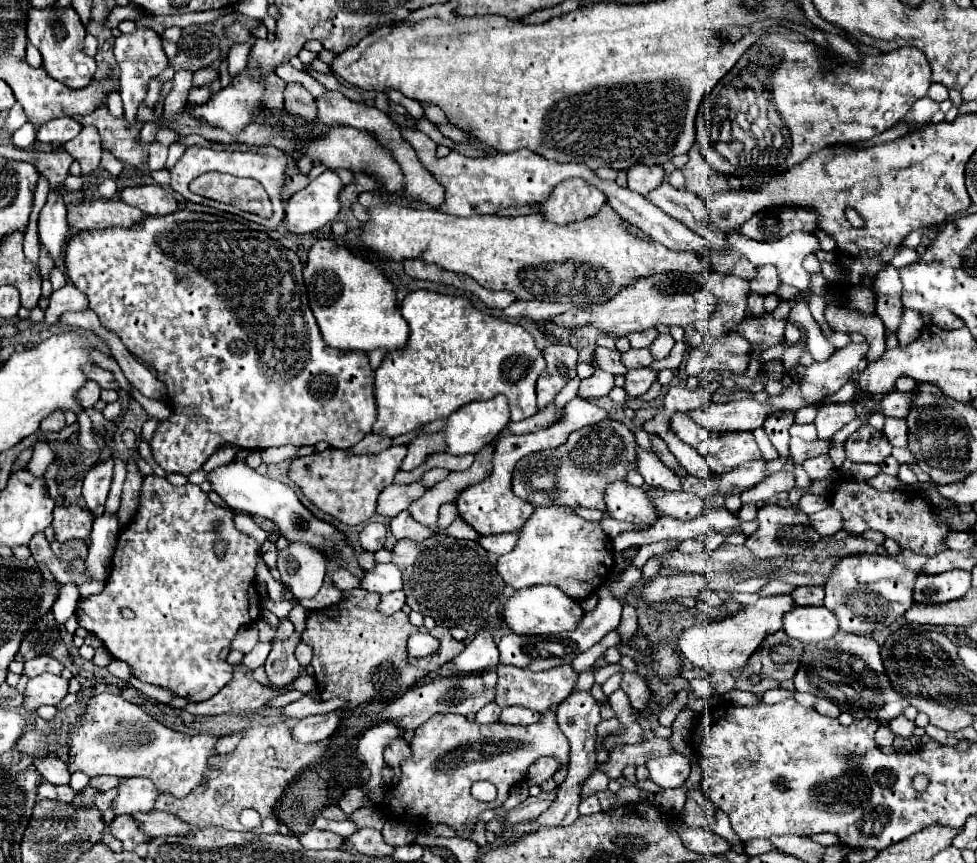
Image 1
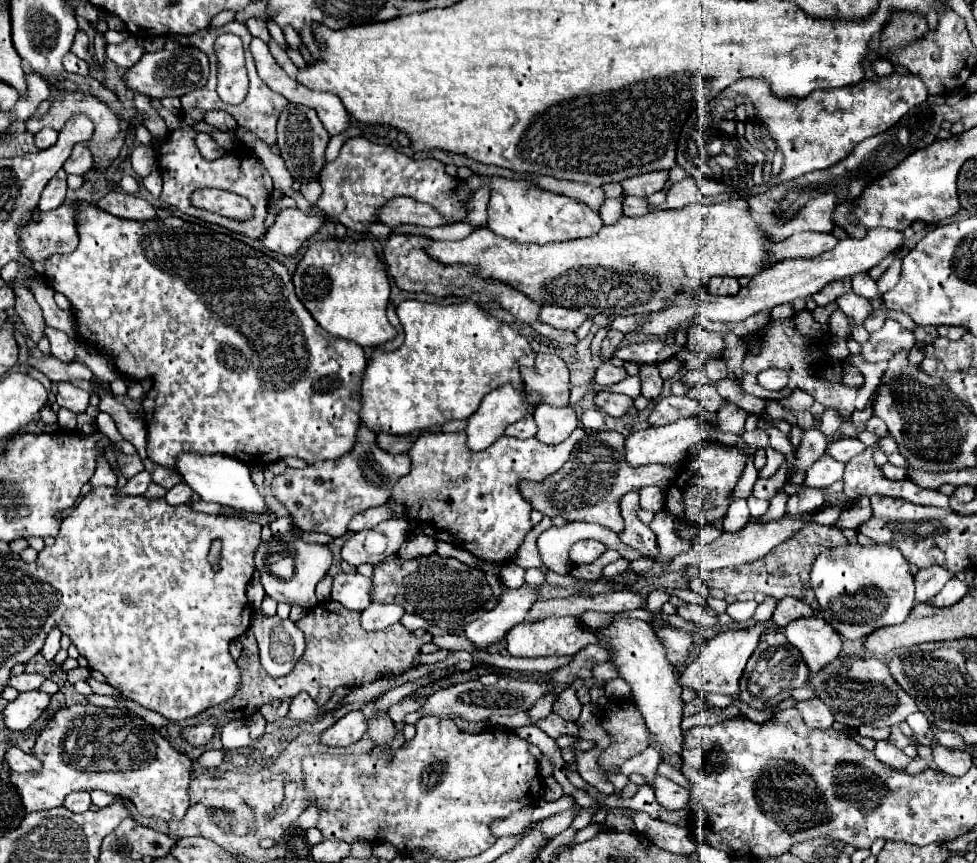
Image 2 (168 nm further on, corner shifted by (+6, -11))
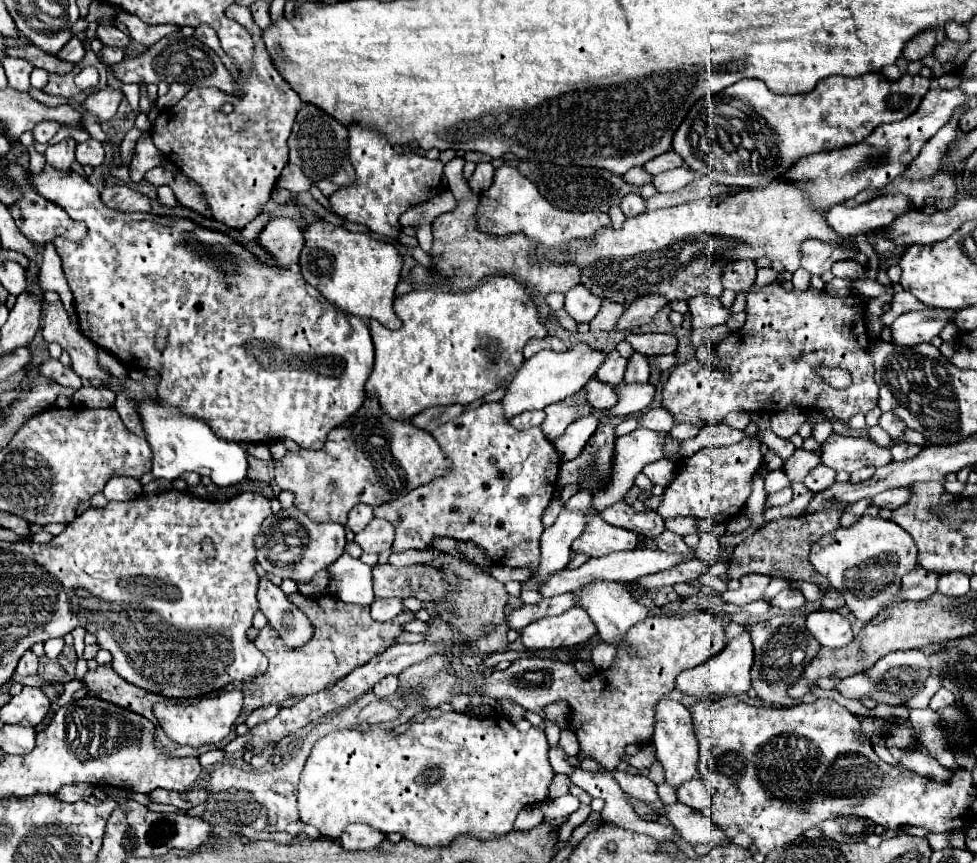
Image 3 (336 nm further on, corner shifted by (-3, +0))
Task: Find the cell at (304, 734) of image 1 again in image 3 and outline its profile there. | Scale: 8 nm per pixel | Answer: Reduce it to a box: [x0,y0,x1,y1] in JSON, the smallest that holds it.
[359,701,399,725]

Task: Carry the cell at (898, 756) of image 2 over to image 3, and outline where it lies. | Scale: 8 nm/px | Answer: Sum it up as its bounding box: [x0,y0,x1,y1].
[899,749,951,779]

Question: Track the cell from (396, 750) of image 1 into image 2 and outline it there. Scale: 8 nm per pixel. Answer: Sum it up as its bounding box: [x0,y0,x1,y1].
[368,712,394,746]

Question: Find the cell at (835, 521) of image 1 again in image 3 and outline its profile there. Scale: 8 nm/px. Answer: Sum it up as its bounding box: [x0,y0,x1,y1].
[871,489,911,509]

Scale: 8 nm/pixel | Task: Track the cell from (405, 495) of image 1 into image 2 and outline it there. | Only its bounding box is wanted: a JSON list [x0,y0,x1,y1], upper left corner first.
[348,506,392,532]

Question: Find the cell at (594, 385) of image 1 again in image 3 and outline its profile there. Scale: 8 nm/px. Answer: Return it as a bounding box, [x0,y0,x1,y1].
[541,401,581,441]

